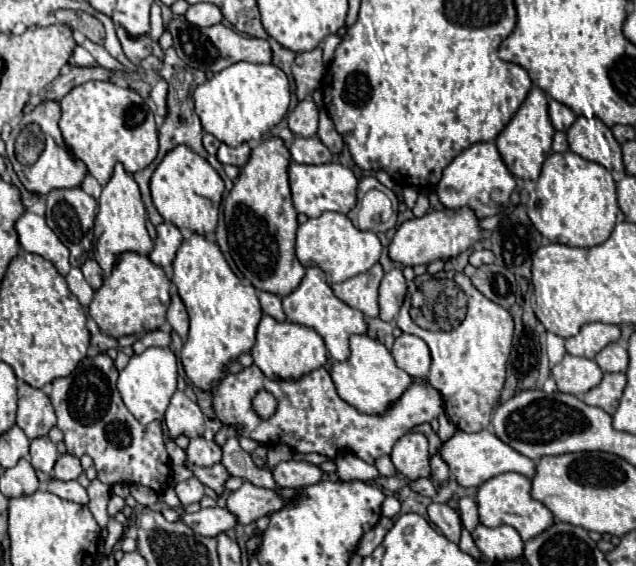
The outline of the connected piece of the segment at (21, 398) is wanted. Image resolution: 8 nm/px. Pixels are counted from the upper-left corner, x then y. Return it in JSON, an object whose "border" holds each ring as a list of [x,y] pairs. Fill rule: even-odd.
{"border":[[[26,383],[18,385],[18,411],[16,425],[26,433],[28,439],[46,437],[50,427],[56,425],[56,415],[50,399]]]}

